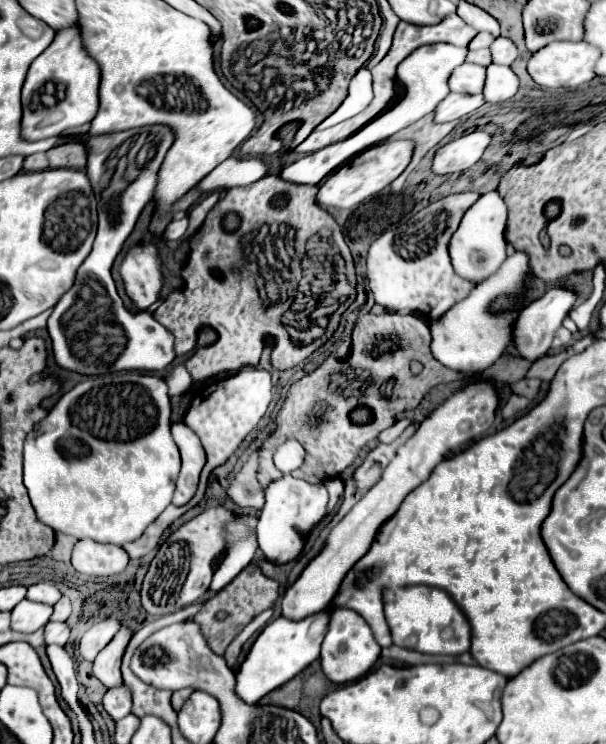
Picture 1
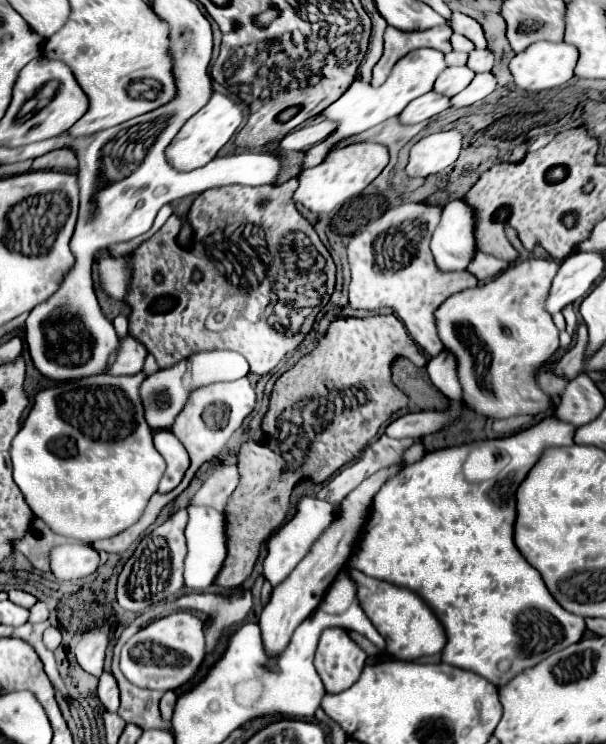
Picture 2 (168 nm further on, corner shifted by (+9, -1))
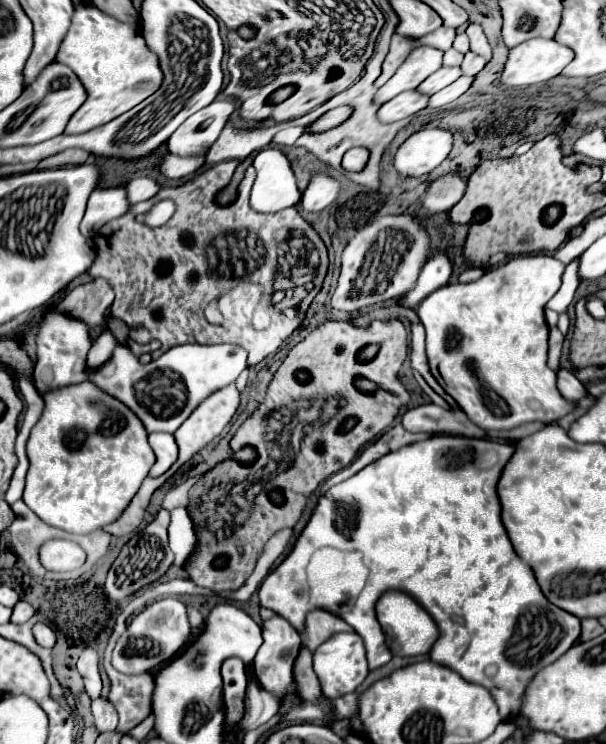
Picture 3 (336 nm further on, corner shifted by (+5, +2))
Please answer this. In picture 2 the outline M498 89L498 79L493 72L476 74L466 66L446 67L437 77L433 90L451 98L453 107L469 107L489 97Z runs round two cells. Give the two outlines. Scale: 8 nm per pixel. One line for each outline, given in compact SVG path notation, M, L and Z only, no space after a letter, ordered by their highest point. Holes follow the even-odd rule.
M446 67L443 72L437 77L433 90L446 97L453 98L460 91L464 91L467 86L470 85L473 78L475 78L475 72L469 67Z
M481 72L475 74L475 78L464 91L460 91L451 98L451 103L453 107L469 107L489 97L495 89L498 89L497 76L493 72Z

